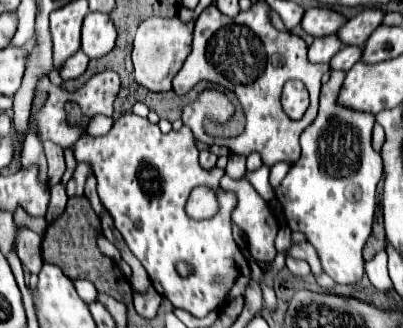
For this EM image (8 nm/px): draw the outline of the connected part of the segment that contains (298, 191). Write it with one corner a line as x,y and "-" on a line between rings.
333,71
333,73
331,73
331,79
323,85
323,89
321,89
321,103
319,103
319,113
317,113
313,125
309,125
309,127
303,131
303,135
301,135
301,157
299,157
297,163
291,165
291,169
289,169
289,173
285,175
285,179
281,181
281,185
275,187
275,195
277,195
277,201
281,203
283,215
285,215
285,219
287,219
287,225
291,227
291,231
301,231
301,233
307,237
307,241
315,247
315,251
317,251
317,255
319,255
319,259
321,259
323,271
325,271
335,283
339,283
339,285
353,285
353,283
357,283
357,281
363,277
363,257
361,257
361,251
363,251
363,245
365,245
365,241
369,239
371,229
373,229
373,219
375,219
375,211
377,211
377,197
375,197
375,195
377,195
377,183
379,183
381,171
383,171
383,161
381,161
381,155
379,155
377,151
373,151
373,147
371,147
371,129
373,129
373,125
375,125
375,117
373,117
373,115
357,115
357,111
345,111
345,107
337,107
337,101
335,101
335,99
337,99
337,91
341,89
343,79
345,79
345,73
343,73
343,71
337,71
337,73

